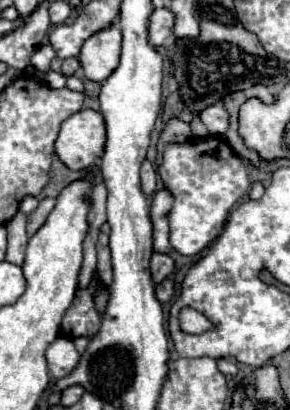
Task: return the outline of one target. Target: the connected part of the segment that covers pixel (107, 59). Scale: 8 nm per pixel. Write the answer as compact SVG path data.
M116 23L96 31L84 41L78 61L88 79L104 81L116 69L120 59L120 41L122 33Z

